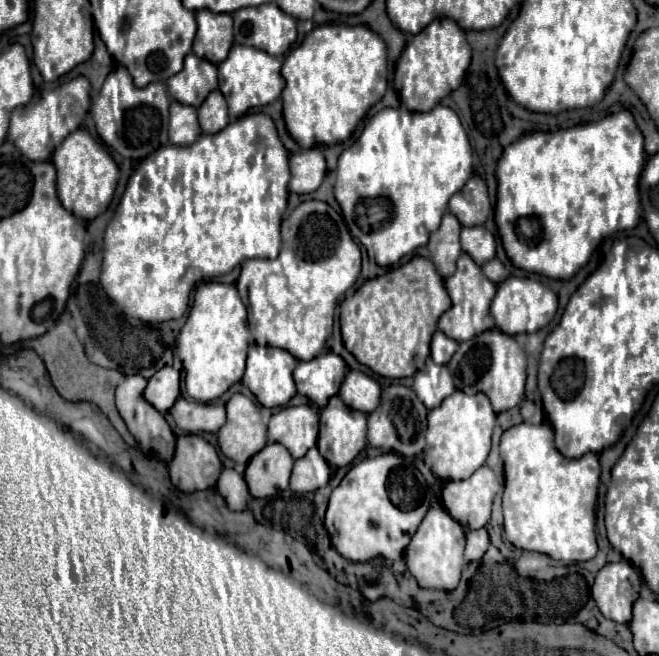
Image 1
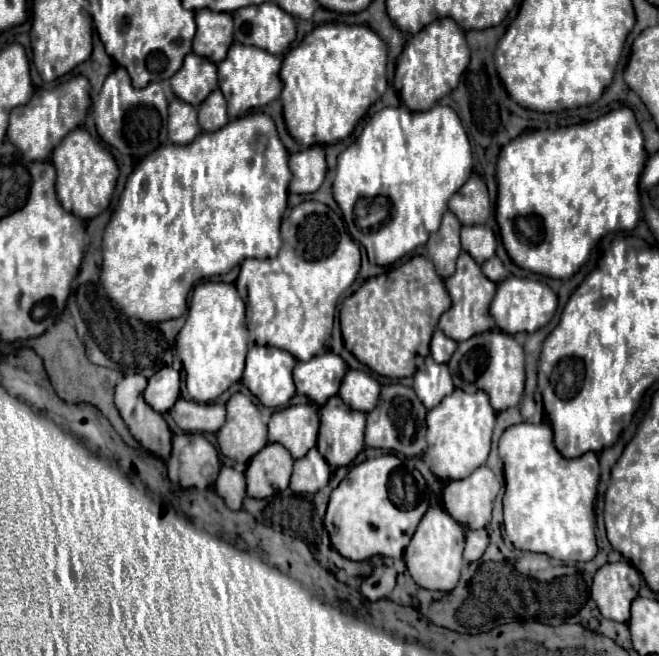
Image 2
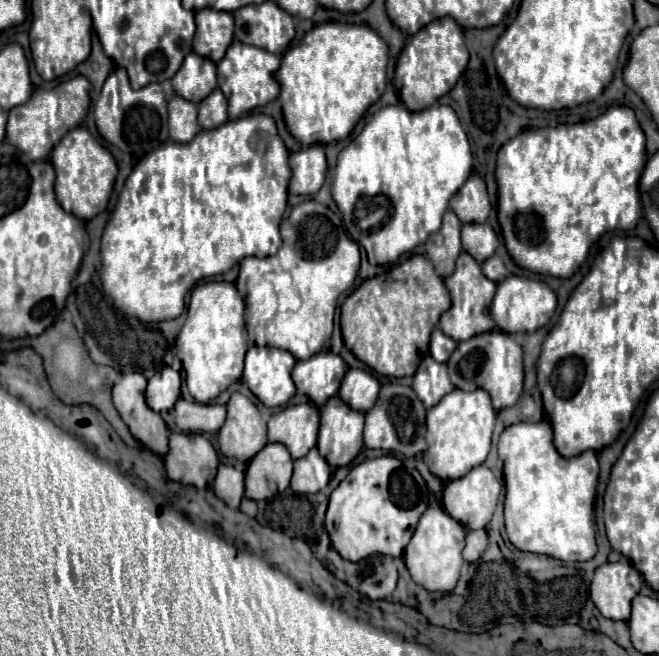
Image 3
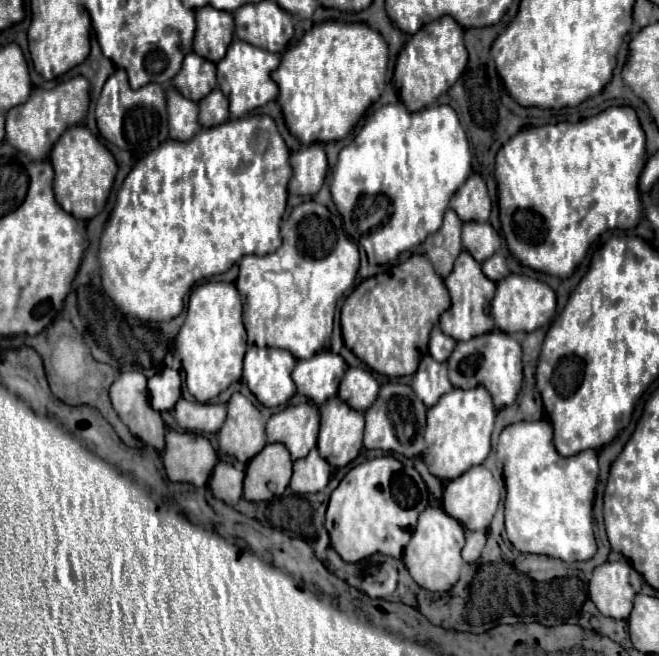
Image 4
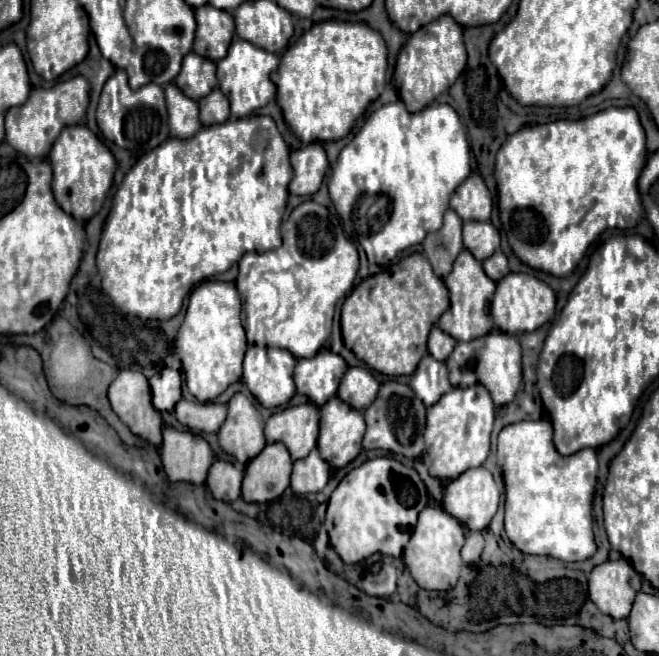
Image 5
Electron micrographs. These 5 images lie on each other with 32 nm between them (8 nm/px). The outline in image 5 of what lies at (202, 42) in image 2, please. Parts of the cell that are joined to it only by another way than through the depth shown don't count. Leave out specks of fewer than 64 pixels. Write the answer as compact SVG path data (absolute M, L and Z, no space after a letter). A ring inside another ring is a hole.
M200 6L196 12L196 40L194 52L208 60L222 60L234 38L234 18L226 10Z

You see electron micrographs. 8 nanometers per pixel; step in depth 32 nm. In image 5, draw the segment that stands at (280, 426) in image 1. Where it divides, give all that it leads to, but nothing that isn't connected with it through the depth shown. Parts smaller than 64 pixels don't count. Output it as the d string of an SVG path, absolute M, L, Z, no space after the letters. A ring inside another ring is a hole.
M306 402L272 414L266 422L264 436L268 444L282 442L290 450L292 460L308 456L308 452L316 446L318 408Z

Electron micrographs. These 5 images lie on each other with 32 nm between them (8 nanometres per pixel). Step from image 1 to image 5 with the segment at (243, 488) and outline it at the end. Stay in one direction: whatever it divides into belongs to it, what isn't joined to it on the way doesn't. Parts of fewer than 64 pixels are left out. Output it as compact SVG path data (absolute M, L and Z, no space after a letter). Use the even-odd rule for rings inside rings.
M214 460L212 468L208 470L206 486L216 500L224 500L224 502L236 500L240 496L240 484L242 484L240 470L236 470L230 462Z

